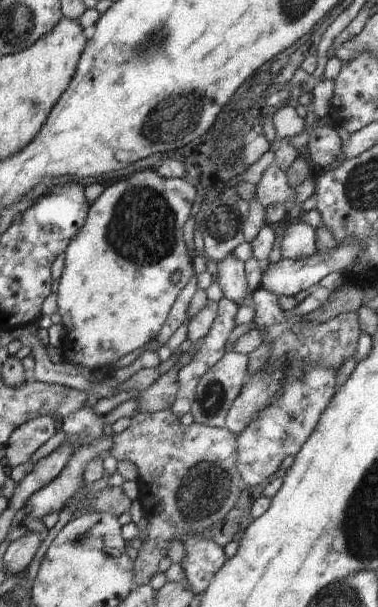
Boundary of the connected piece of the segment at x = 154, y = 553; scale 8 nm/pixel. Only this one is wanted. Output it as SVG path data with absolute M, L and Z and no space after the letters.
M170 409L158 412L139 412L131 424L121 433L114 435L112 455L117 461L127 460L138 467L138 501L147 519L147 539L138 549L134 562L134 587L149 584L158 571L159 561L168 556L171 542L182 541L186 536L203 533L213 523L221 521L236 505L238 495L247 487L239 475L237 465L238 449L236 437L225 427L216 428L193 422L189 426L180 424Z

